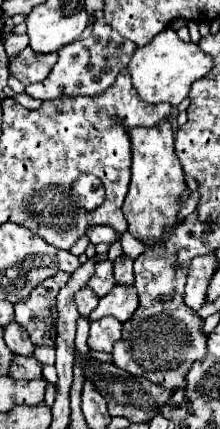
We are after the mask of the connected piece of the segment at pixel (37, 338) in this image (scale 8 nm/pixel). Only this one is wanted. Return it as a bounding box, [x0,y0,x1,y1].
[16,273,70,347]

